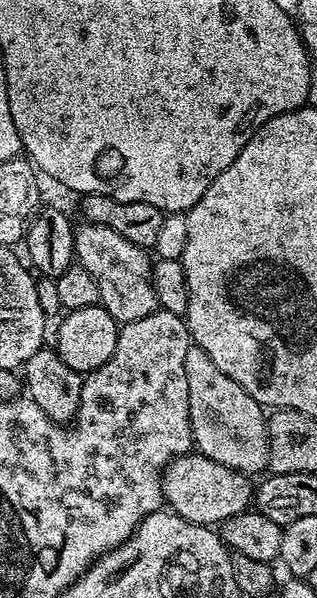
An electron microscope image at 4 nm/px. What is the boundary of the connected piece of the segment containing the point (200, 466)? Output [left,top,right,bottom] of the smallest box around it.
[164,452,254,527]

